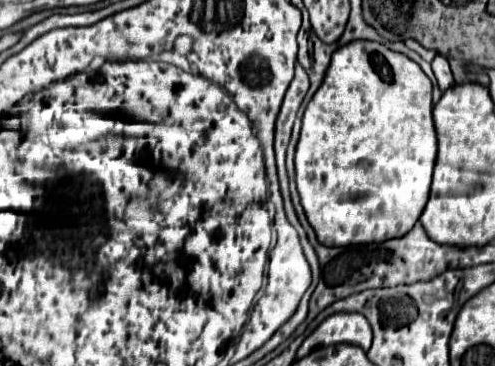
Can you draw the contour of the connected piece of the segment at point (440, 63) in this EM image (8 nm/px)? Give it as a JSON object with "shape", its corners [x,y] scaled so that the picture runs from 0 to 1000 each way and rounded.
{"shape":[[[881,150],[877,167],[873,167],[873,194],[885,216],[885,238],[889,249],[901,249],[905,238],[913,238],[917,216],[913,216],[913,194],[909,194],[909,178],[905,178],[905,161],[897,150]]]}

